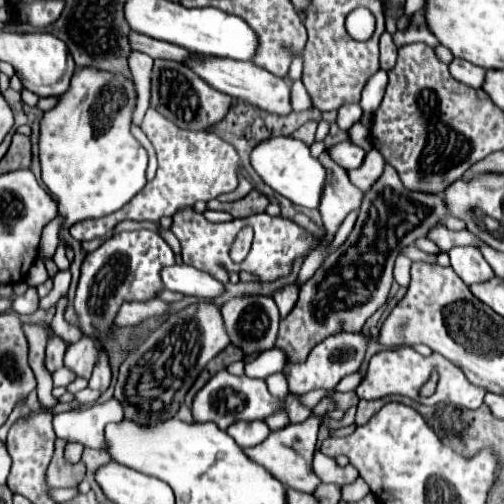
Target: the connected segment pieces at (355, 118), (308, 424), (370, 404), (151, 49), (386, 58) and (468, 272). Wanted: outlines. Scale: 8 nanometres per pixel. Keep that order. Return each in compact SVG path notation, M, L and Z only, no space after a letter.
M348 103L348 105L342 105L338 109L338 117L336 117L336 123L340 129L350 129L354 123L358 123L362 117L362 109L358 103Z
M308 417L302 423L290 423L280 431L274 431L266 441L262 441L258 447L252 447L250 451L244 449L246 457L254 459L254 463L262 465L266 471L270 471L272 477L280 479L284 487L302 491L302 493L312 493L314 487L320 485L320 479L316 477L312 469L312 457L316 449L316 433L320 427L318 417Z
M384 397L384 399L376 399L376 401L360 401L358 403L358 413L356 413L356 425L366 425L384 405L386 401L392 401L392 397Z
M136 31L130 33L130 47L150 55L152 59L184 61L184 59L190 57L190 51L184 49L184 47L178 47L178 45L172 45L172 43L166 43L166 41L158 41L158 39L152 39L152 37L136 33Z
M382 33L380 39L380 69L390 71L396 63L396 47L392 43L392 35L390 33Z
M452 247L448 255L452 269L464 283L480 283L494 277L492 267L476 247Z

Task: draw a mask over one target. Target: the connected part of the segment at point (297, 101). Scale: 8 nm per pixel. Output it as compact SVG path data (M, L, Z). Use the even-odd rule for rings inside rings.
M294 81L294 83L292 83L290 103L292 103L292 109L294 109L294 111L304 111L304 109L310 109L310 107L312 107L304 83L300 83L300 81Z

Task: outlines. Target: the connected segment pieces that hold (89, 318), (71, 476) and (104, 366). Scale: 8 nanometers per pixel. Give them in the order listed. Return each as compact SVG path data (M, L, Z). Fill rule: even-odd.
M138 229L130 233L114 235L104 241L96 251L88 253L82 263L82 275L76 289L74 307L78 313L78 327L84 335L106 335L114 323L118 307L128 301L146 301L162 291L160 269L174 263L174 253L168 243L150 229Z
M56 439L56 449L54 449L54 457L50 461L50 467L46 471L46 481L50 483L50 487L78 487L78 483L84 479L84 463L76 463L76 465L68 465L64 461L64 439Z
M100 355L100 361L94 367L94 373L90 377L90 387L98 389L98 391L106 391L110 385L112 373L110 373L110 365L108 365L108 355Z

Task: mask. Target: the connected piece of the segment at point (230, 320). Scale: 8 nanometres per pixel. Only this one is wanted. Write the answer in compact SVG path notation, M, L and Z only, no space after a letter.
M242 295L236 299L230 299L222 307L226 331L230 335L230 343L240 347L244 355L250 355L254 351L268 351L274 347L276 335L278 335L278 323L280 313L272 297L266 295Z

